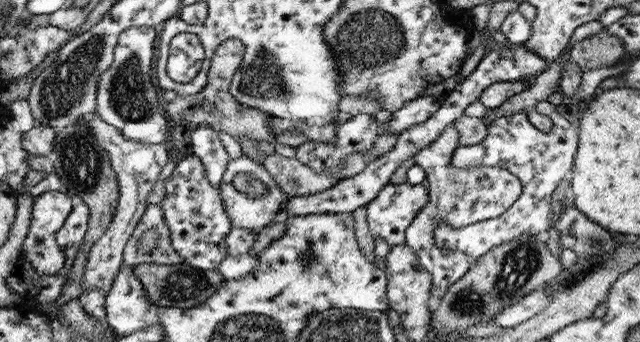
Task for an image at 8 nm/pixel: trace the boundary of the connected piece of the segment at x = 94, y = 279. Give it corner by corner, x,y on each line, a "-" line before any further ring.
96,113
83,115
78,122
85,121
90,126
91,133
97,139
112,160
114,171
119,181
120,201
118,202
117,213
114,214
113,221
110,222
109,230
102,235
97,243
92,247
89,254
89,261
86,264
81,287
83,293
86,290
101,289
105,295
112,287
114,277
123,266
123,251
127,241
133,236
136,227
147,206
148,193
153,188
158,188
158,175
162,167
170,160
170,149
165,144
140,143
125,138
117,127
102,121

